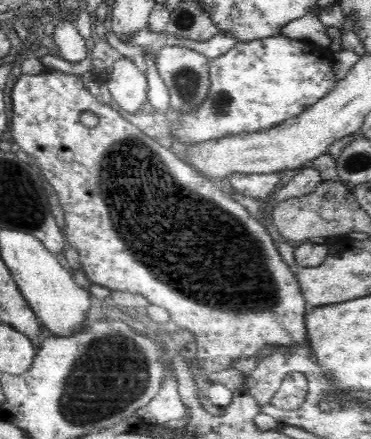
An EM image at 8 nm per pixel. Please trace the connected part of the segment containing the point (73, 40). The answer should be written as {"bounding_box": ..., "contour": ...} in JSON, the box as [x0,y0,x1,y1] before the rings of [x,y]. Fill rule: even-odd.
{"bounding_box":[52,16,87,62],"contour":[[[69,16],[60,17],[60,22],[52,36],[59,58],[68,62],[80,62],[86,58],[87,47],[85,40],[80,36],[76,24],[69,21]]]}

